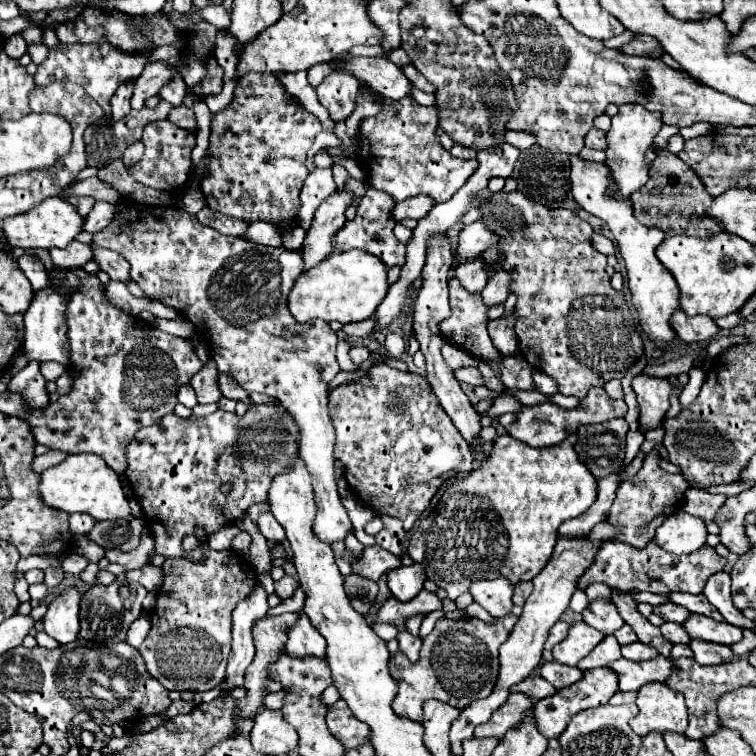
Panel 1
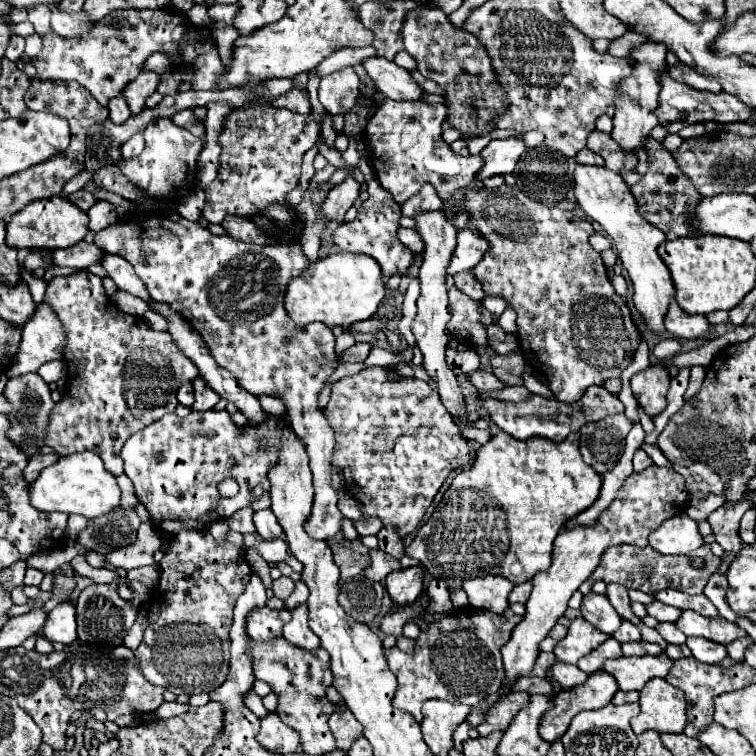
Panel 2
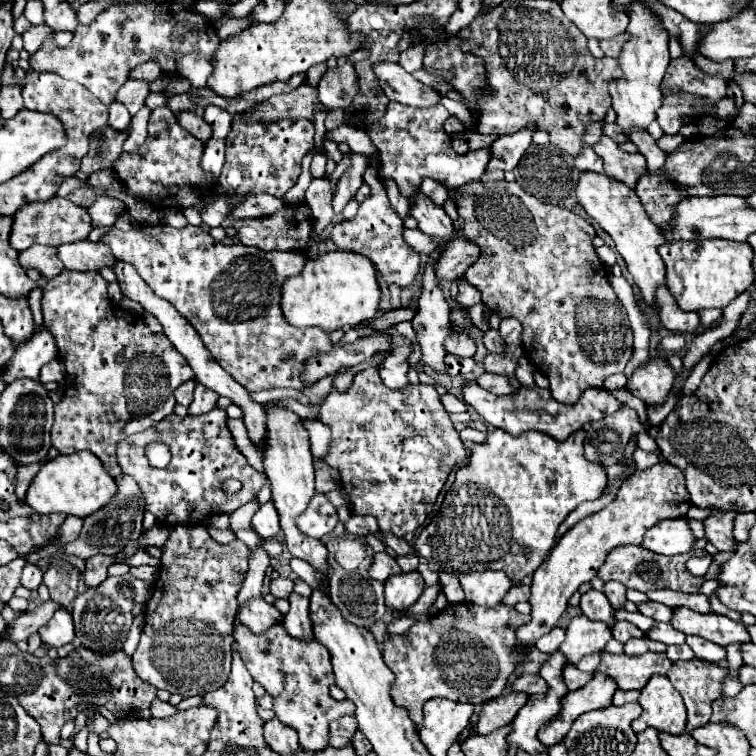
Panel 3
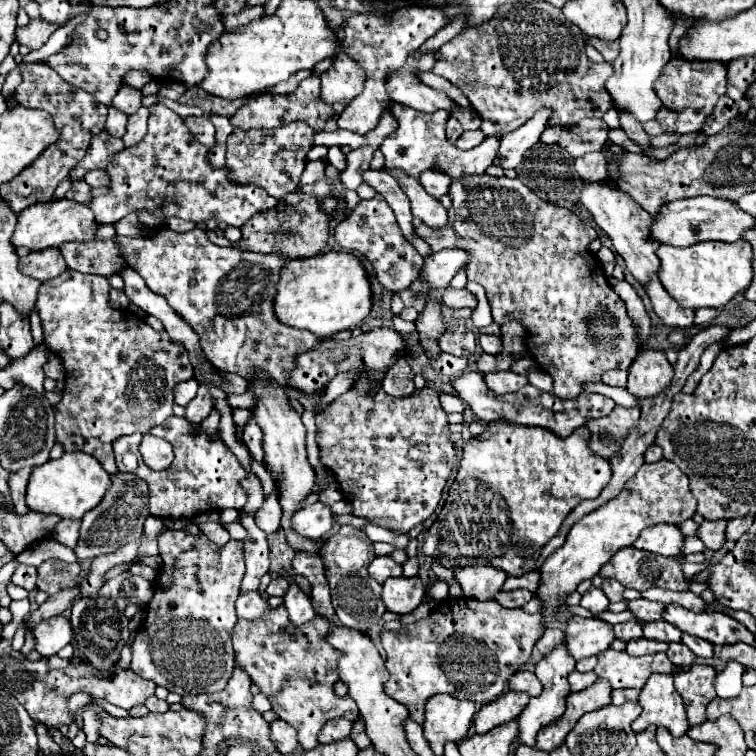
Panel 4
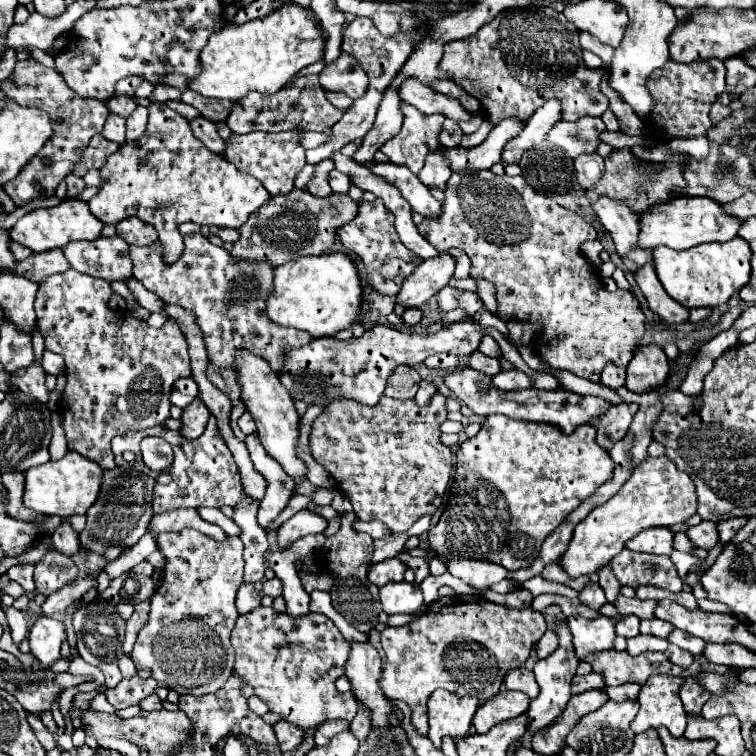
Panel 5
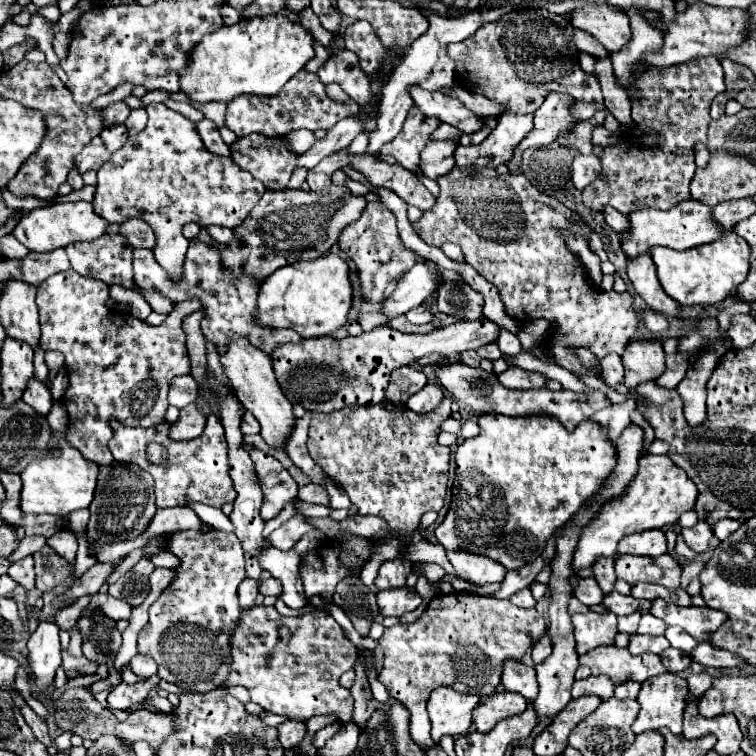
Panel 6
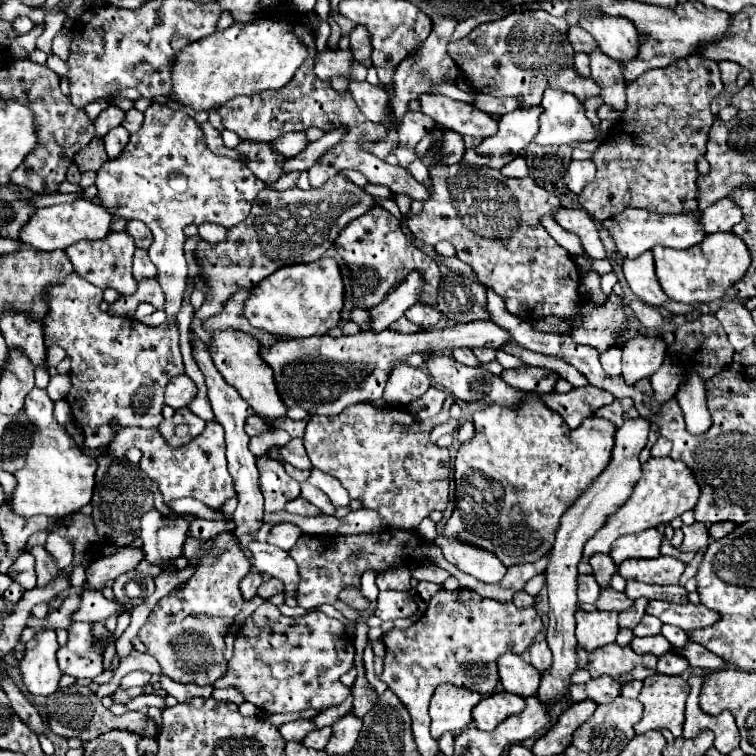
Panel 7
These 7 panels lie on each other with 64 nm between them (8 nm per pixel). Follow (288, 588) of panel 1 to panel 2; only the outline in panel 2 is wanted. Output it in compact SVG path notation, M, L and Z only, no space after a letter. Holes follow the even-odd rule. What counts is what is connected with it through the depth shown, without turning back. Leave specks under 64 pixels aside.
M282 576L282 578L278 578L278 580L272 582L272 590L274 590L274 596L276 596L276 598L286 600L286 598L292 594L292 590L294 590L294 582L292 582L290 578Z

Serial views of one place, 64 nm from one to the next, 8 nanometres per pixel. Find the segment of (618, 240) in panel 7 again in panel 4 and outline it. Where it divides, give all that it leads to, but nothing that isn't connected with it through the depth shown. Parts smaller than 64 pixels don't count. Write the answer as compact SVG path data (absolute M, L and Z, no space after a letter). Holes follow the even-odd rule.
M696 196L696 198L682 198L668 202L660 206L660 210L652 216L650 226L650 240L670 244L676 248L686 248L698 242L718 240L718 242L736 242L742 238L742 232L752 228L752 216L746 212L740 212L734 202L728 200L716 200L708 196Z

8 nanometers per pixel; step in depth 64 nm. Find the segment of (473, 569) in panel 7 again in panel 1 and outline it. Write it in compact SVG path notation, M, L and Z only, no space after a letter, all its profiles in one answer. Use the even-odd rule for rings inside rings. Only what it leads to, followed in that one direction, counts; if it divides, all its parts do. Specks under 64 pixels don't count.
M494 578L494 580L476 580L470 584L468 592L472 594L474 602L478 602L490 616L506 616L512 610L512 584L508 580Z

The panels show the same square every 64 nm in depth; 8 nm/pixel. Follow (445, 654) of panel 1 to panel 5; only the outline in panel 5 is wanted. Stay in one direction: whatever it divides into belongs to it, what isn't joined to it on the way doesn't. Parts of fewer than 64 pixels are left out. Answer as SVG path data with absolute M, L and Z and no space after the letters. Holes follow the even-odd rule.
M480 596L440 598L410 624L386 628L380 634L386 654L380 688L388 698L406 702L412 710L412 726L420 736L428 736L426 700L434 690L444 688L460 696L478 696L480 702L490 700L500 692L506 672L526 662L544 632L544 616L532 608L516 610Z

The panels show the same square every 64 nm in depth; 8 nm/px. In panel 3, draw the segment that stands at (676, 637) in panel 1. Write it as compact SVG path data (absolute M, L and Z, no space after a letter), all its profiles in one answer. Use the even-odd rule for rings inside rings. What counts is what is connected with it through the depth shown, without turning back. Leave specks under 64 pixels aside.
M654 622L652 628L646 632L646 636L650 640L656 642L664 642L664 644L684 644L684 634L676 628L672 628L672 624L664 624L664 622Z

